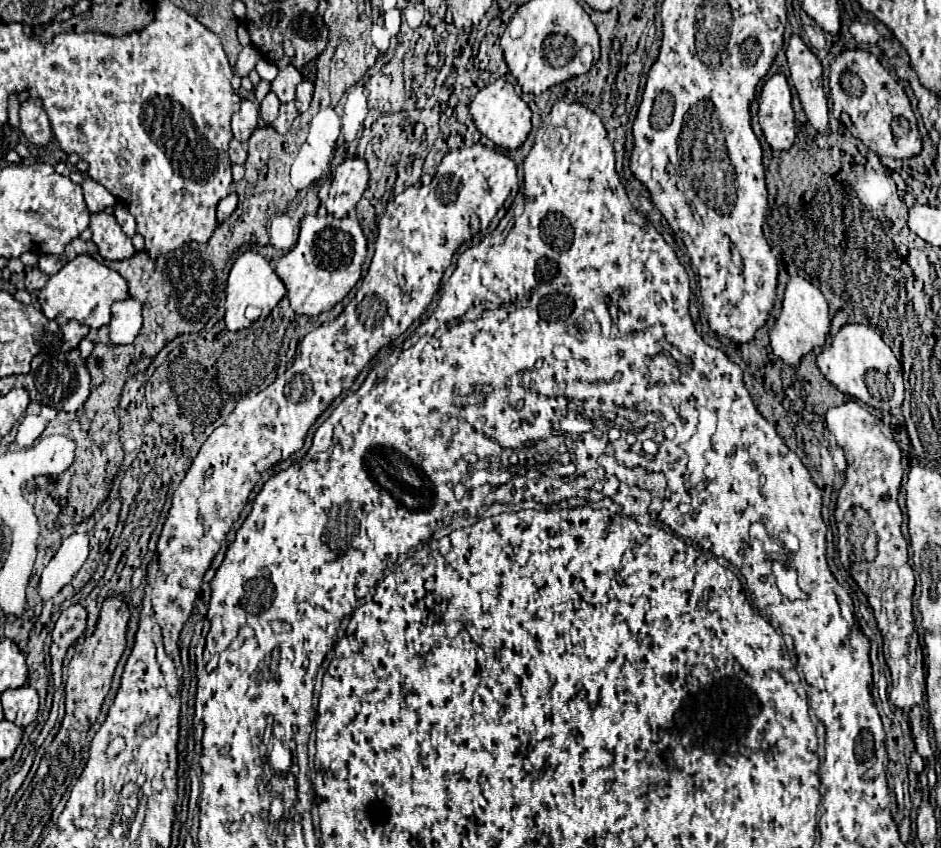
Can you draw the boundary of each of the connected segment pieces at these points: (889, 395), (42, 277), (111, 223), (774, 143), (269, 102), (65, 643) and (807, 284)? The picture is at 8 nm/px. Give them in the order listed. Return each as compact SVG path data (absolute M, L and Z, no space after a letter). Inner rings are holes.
M865 323L843 325L835 333L831 345L817 355L817 367L839 391L867 403L869 407L889 411L903 403L901 363L893 355L891 347L881 339L881 335Z
M37 267L27 269L27 275L25 275L25 287L27 287L27 291L43 289L47 281L49 281L49 277L45 273L41 273Z
M93 213L89 229L93 231L93 243L97 245L103 259L121 261L135 253L131 237L121 231L117 219L111 213Z
M783 73L769 77L759 95L759 125L773 149L789 149L795 141L791 91Z
M267 93L267 97L263 99L261 103L261 119L271 125L275 119L277 119L277 113L279 113L279 99L275 93Z
M71 605L65 609L53 629L53 643L51 643L51 665L53 665L53 679L55 685L61 683L61 663L67 649L75 643L75 639L85 631L87 611L81 605Z
M793 275L787 281L785 293L783 293L783 307L781 313L777 315L769 339L771 339L771 349L777 357L781 357L789 365L797 365L799 359L809 353L811 349L819 347L825 343L825 335L829 333L829 307L823 297L823 293L807 279Z

